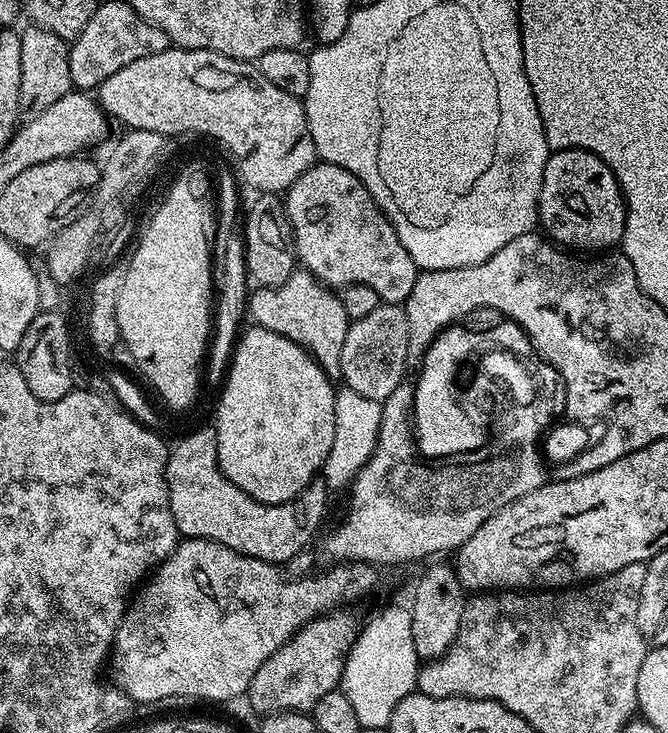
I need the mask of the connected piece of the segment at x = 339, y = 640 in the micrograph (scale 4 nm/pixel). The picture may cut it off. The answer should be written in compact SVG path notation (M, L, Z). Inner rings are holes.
M333 610L302 626L262 666L250 682L246 700L259 714L290 711L307 713L322 694L337 691L344 663L356 641L358 623L348 610Z

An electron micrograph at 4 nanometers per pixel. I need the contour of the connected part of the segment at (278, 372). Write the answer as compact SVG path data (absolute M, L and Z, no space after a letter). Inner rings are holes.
M255 326L249 329L239 337L231 354L222 384L224 393L216 404L216 462L225 478L259 504L288 504L304 493L311 480L317 479L334 446L337 389L332 388L333 381L305 348L282 334L274 334L274 330Z

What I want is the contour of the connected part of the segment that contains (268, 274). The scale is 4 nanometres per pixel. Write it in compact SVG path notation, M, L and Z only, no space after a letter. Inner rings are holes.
M260 194L248 208L242 220L245 266L253 285L262 288L277 288L290 278L297 267L296 243L284 201L276 194Z

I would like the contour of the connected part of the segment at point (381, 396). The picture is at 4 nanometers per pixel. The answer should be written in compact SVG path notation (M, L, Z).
M380 303L366 318L358 318L348 325L346 342L342 342L342 362L339 379L350 390L358 390L362 398L383 401L394 394L398 385L405 383L404 372L409 371L406 346L410 330L403 307Z

